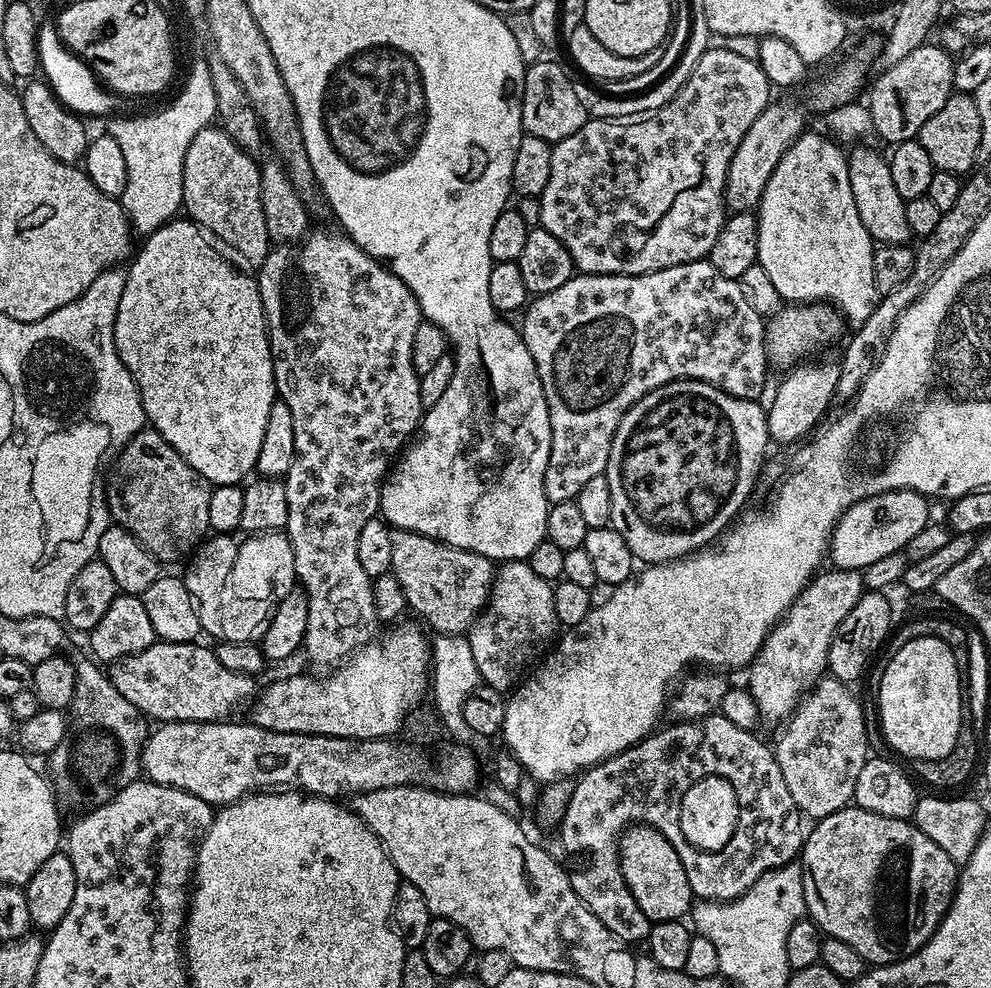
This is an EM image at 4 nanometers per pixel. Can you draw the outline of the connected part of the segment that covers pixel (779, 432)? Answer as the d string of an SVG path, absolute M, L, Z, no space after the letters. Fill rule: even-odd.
M820 358L797 363L781 375L784 377L772 396L772 405L767 405L766 408L769 441L776 443L777 440L780 444L792 444L800 439L803 441L829 415L828 407L831 406L832 400L837 399L836 387L840 377L840 365L835 359L816 359Z

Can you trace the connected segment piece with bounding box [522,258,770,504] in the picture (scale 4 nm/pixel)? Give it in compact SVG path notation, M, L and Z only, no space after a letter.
M707 258L686 262L678 266L666 266L666 270L654 270L650 274L638 274L637 276L615 276L614 274L573 274L558 290L550 290L546 294L535 297L523 309L524 328L522 335L526 346L530 350L530 358L534 358L534 366L538 370L538 378L542 382L542 390L546 394L546 406L550 410L550 460L546 462L546 476L544 489L546 498L552 504L563 500L575 500L576 496L590 482L590 478L603 476L604 467L608 465L610 454L610 442L614 438L614 430L618 430L618 422L646 394L650 394L655 388L666 386L675 380L701 380L721 388L726 394L737 396L743 400L759 401L764 392L764 383L768 380L770 365L768 363L768 351L764 346L765 317L758 314L746 303L742 294L742 286L739 280L731 280L718 270Z

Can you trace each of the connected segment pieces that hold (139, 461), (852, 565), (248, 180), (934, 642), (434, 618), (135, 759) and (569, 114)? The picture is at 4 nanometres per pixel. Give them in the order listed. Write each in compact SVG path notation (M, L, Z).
M155 430L133 436L119 452L106 487L109 517L132 532L156 560L165 565L183 561L209 535L213 485Z
M890 490L850 506L832 531L831 563L846 570L863 570L878 562L878 558L886 558L886 554L904 552L910 538L929 524L928 504L929 497L914 490Z
M209 126L198 130L184 155L182 208L205 233L213 237L216 235L215 239L221 245L229 244L253 266L259 266L269 254L270 241L266 230L266 214L262 214L260 164L252 160L255 160L253 153L234 142L223 128Z
M919 636L910 642L906 642L906 646L902 646L902 650L891 653L887 658L889 659L888 665L885 666L884 673L880 676L880 728L884 731L885 742L897 752L897 754L895 753L897 757L909 756L909 761L912 762L946 758L946 754L950 754L950 750L954 750L954 742L958 742L960 719L962 718L962 710L966 706L966 700L960 697L960 680L962 680L962 674L954 662L954 654L950 650L950 646L945 640L939 640L933 636Z
M397 528L390 534L391 573L398 578L402 594L406 594L408 608L416 611L432 632L459 637L467 633L484 611L494 579L493 561L482 554L467 552L449 544L443 544L417 532Z
M87 659L75 661L76 689L70 705L72 715L70 735L47 757L49 768L47 771L61 801L77 804L80 810L95 810L98 805L105 804L111 796L133 784L141 775L140 755L144 753L144 744L150 735L150 724L143 712L137 710L130 702L126 702L122 694L118 694L109 673L105 669L103 672L100 669L103 667L95 659Z
M541 58L527 65L524 73L524 91L520 98L520 113L524 131L534 138L542 138L547 144L557 144L562 138L570 138L590 119L588 107L574 91L573 77L564 73L560 64Z

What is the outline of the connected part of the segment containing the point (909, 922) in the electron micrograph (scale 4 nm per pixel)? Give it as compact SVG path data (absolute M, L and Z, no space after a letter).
M849 806L815 821L800 850L798 863L807 915L824 936L842 938L862 954L869 965L879 966L905 960L936 933L937 926L952 905L958 865L915 823L886 818L870 810Z

